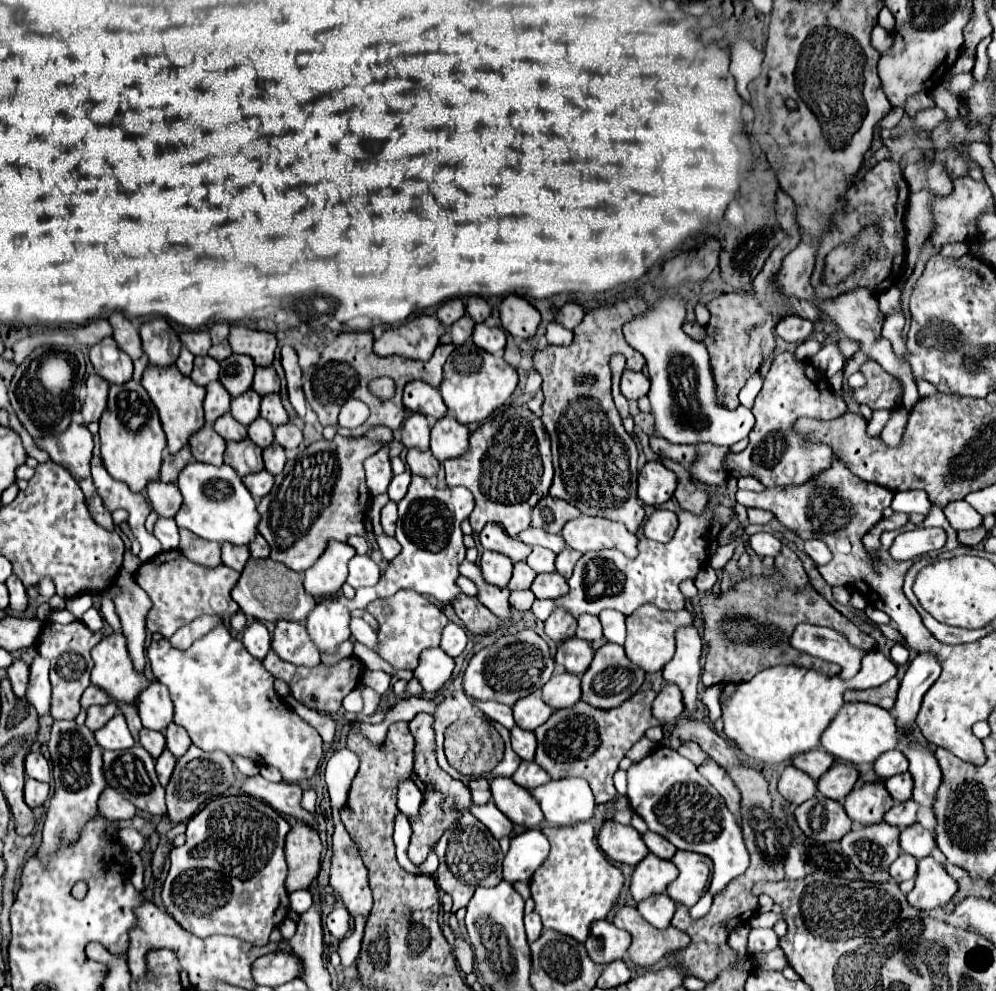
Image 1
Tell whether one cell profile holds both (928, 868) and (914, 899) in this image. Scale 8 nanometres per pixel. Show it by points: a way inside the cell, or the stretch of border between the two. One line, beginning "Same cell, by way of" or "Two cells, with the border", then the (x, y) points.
Same cell, by way of (924, 883)

